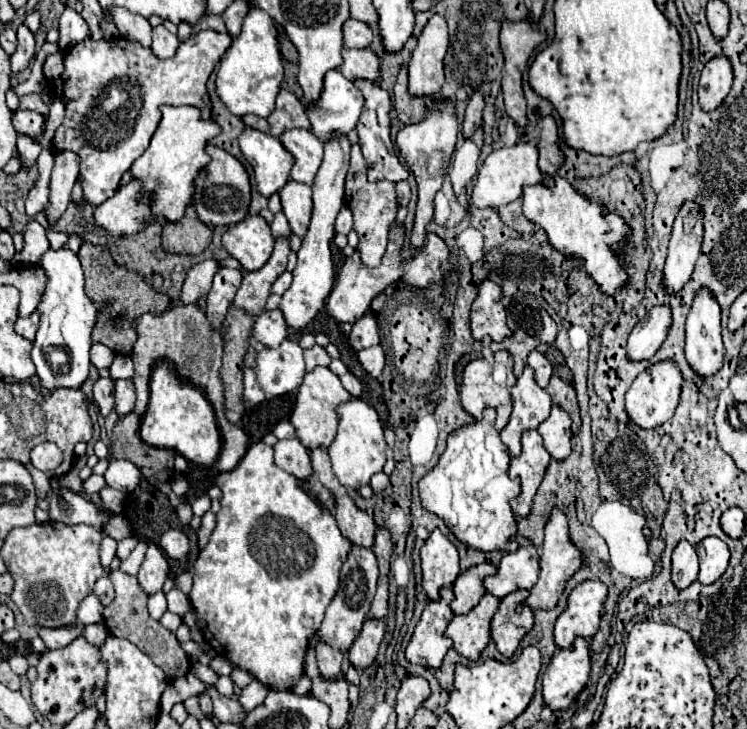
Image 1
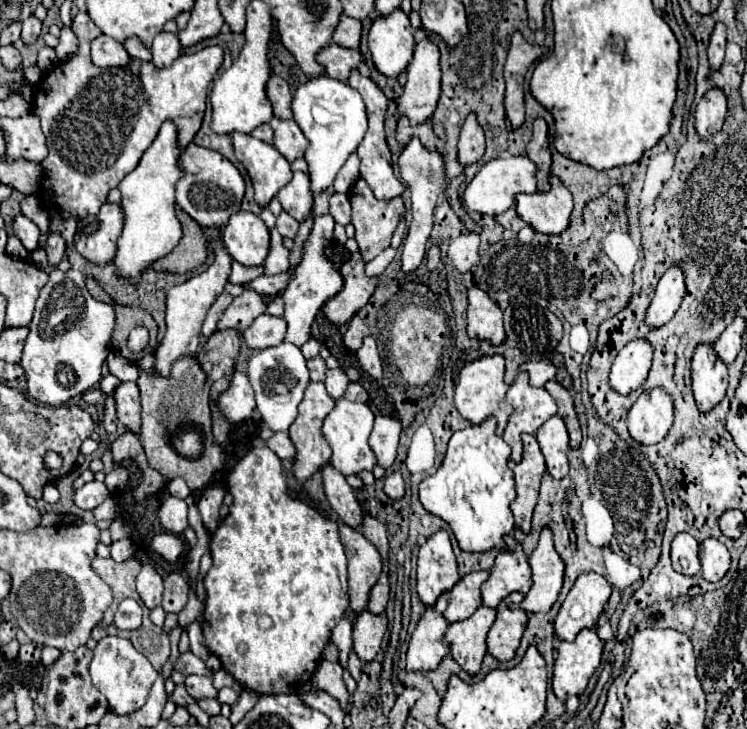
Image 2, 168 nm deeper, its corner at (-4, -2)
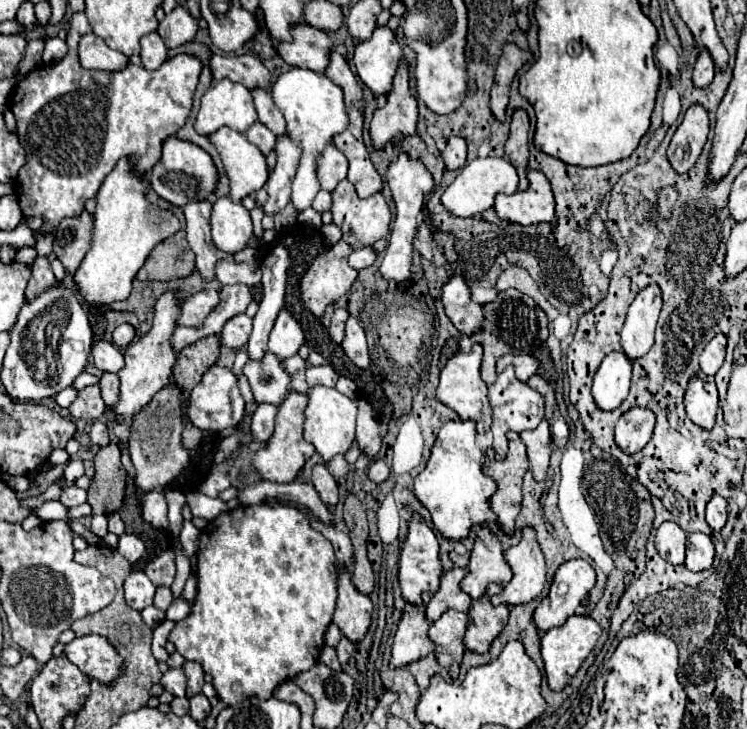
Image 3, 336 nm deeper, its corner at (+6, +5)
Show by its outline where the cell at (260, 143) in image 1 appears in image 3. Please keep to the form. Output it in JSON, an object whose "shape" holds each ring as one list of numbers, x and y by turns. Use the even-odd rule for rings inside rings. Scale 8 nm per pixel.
{"shape":[[229,127,209,135,209,141,215,145,225,173,229,177,229,199,241,201,245,195,259,191,267,179,265,155,247,141,247,137]]}

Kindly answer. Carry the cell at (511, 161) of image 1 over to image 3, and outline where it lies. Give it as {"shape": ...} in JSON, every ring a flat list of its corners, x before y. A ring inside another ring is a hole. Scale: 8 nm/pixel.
{"shape":[[485,157,485,159,471,161,469,165,465,165,461,169,461,173,455,177,455,181,441,195,441,203,455,217,479,217,485,209,493,207,497,193,509,195,515,191,517,191,515,167,507,159,501,159,501,157]]}

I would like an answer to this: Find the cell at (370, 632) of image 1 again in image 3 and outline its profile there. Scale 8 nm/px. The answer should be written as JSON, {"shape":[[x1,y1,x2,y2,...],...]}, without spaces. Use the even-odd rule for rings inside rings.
{"shape":[[337,567,337,609,333,615,333,623,341,629,341,633,353,641,359,643,369,625,371,625,371,613,373,603,367,595,359,593,355,585,351,583,351,573,345,567]]}

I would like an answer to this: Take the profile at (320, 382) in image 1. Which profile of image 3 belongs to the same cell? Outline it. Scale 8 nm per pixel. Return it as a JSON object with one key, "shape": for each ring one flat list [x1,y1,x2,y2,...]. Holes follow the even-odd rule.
{"shape":[[289,393,285,401,279,405,277,421,275,421,275,433,271,439,261,447,253,457,253,467,261,475,261,479,273,481,273,483,291,483,305,461,315,455,315,449,311,443,303,439,303,409,307,405,307,395,301,393]]}

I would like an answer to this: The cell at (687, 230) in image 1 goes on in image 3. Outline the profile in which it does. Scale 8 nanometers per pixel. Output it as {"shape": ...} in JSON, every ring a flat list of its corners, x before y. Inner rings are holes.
{"shape":[[649,285,629,307,625,325,621,329,621,347,629,361,641,359,653,347,653,335,657,317,661,311,661,291,657,285]]}

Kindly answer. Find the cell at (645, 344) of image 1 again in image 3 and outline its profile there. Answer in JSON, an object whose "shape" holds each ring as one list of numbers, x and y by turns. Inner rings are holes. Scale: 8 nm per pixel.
{"shape":[[623,351,607,355,593,379,593,399,601,411,617,409,627,393,631,383,631,361]]}

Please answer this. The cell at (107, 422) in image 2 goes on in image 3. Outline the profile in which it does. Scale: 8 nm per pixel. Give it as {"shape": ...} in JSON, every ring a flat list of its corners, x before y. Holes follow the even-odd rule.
{"shape":[[95,421,89,435,91,435,91,441,99,447,105,447,109,443,109,431,107,431,107,425,103,421]]}

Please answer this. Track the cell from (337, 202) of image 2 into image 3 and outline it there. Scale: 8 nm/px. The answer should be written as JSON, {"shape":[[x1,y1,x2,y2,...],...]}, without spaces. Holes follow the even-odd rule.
{"shape":[[319,191,317,193,317,197,313,199,313,205,311,205,315,211,319,211,319,213,323,213,323,211,329,211,329,207,331,207,331,193,327,193,327,191]]}

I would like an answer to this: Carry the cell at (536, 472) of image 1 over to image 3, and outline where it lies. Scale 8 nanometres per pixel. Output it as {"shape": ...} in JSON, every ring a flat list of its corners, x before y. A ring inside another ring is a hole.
{"shape":[[509,431,509,451,503,461,497,461,493,453,485,451,483,469,497,483,497,491,489,497,489,505,497,515,497,523,505,535,513,535,515,517,521,509,521,483,527,473,527,451,517,433]]}

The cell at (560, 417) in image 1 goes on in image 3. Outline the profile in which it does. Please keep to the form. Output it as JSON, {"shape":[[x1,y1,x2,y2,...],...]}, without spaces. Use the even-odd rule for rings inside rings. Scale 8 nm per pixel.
{"shape":[[541,421,537,429,523,431,521,441,527,447,529,469,533,473,533,479,545,481,547,467,549,467,549,455,551,455,551,431,549,431,547,421]]}

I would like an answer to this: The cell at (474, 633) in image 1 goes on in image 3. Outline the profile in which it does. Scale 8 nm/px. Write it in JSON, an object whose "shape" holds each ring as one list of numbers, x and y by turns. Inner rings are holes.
{"shape":[[445,611,429,627,429,639,435,643,435,657,443,669,449,671,451,679,457,679,459,665,465,653,463,635,467,629,467,613,463,611]]}

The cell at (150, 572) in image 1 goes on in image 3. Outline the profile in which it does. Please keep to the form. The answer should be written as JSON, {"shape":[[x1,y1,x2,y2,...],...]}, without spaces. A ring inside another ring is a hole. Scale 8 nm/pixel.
{"shape":[[133,571,125,581,125,601,131,609,141,611,143,607,153,603,155,585,143,571]]}

